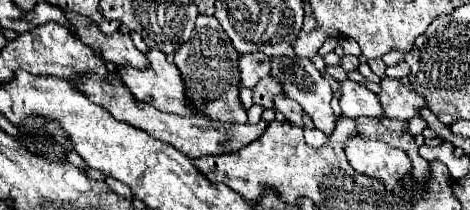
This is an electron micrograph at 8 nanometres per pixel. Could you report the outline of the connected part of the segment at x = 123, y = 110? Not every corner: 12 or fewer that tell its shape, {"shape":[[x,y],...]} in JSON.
{"shape":[[104,62],[108,76],[76,76],[74,86],[152,138],[190,160],[238,152],[266,132],[268,122],[192,126],[136,100]]}

